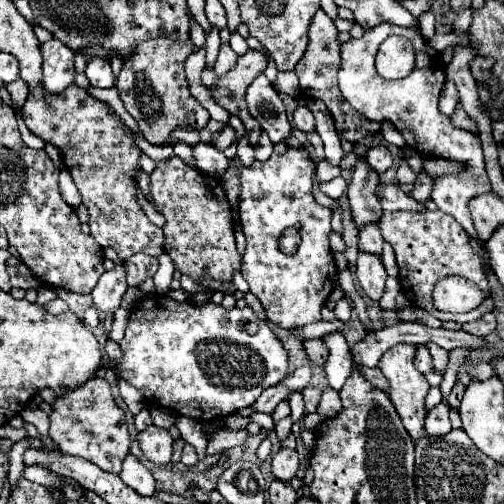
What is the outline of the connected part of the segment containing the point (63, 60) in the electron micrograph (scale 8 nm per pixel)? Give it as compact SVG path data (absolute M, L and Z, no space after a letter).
M52 38L44 44L40 44L42 54L42 84L46 92L58 94L70 88L76 78L74 68L74 52L66 48L60 40Z

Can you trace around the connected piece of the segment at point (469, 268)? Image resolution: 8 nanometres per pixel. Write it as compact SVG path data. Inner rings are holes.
M404 210L404 212L384 212L384 216L382 216L382 220L380 220L380 228L382 228L384 240L390 242L392 248L394 248L394 252L396 252L396 260L398 260L398 268L400 268L398 280L400 280L402 292L410 298L410 302L412 302L414 306L426 308L426 310L428 310L430 314L434 314L434 318L438 318L438 320L454 320L454 322L460 322L460 324L464 324L464 322L474 322L474 320L478 320L480 316L484 316L486 312L492 312L494 302L492 302L492 296L488 294L488 292L490 292L490 286L488 286L488 280L486 280L486 276L484 276L484 272L482 272L480 258L478 258L476 252L472 250L468 234L464 232L464 228L462 228L452 216L446 216L446 214L440 212L440 210L434 210L434 212L430 212L430 210L426 210L426 212L410 212L410 210ZM448 276L460 276L460 278L464 278L464 280L470 280L470 282L474 282L474 284L476 284L484 294L488 294L488 296L482 300L482 304L480 304L478 308L474 308L474 310L470 310L470 312L466 312L466 314L438 312L438 310L434 308L432 292L434 292L434 286L436 286L440 280L448 278Z

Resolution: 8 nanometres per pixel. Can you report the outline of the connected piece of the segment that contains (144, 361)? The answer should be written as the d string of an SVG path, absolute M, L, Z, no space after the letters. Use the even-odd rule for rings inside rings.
M154 294L138 302L132 310L126 336L120 342L124 360L114 368L118 374L138 388L150 404L172 410L174 414L190 416L200 422L222 420L250 404L270 386L276 386L288 376L288 352L276 334L260 322L250 308L224 310L212 302L202 308L192 302L174 302L168 296Z

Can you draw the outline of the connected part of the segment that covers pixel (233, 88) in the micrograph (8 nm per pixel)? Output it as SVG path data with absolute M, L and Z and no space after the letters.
M248 50L244 56L238 58L236 66L224 74L222 78L216 80L216 88L212 90L214 100L226 108L230 114L236 114L246 130L250 132L250 142L256 144L258 136L260 136L260 124L250 116L248 106L246 106L246 88L250 86L250 82L256 78L256 74L260 74L266 68L266 58L262 52L256 50Z

